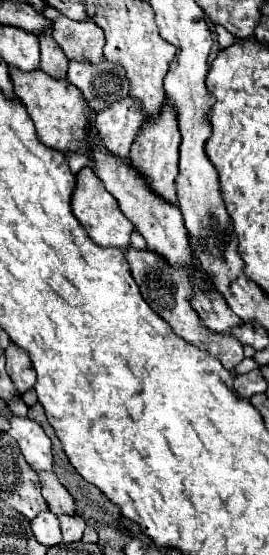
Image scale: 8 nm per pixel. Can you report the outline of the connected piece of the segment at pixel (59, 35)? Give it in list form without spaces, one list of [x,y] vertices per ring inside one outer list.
[[[61,16],[53,20],[51,36],[71,60],[91,62],[91,64],[99,64],[105,60],[103,58],[103,46],[105,46],[103,30],[91,20],[77,22],[77,20]]]

